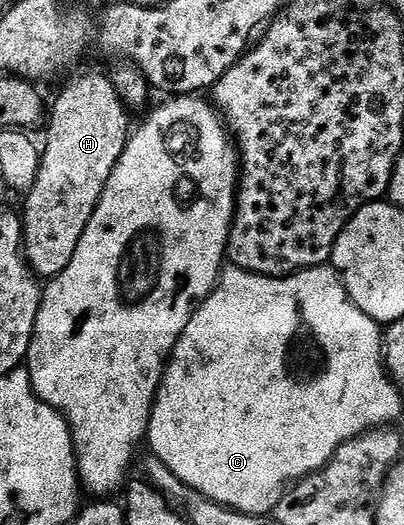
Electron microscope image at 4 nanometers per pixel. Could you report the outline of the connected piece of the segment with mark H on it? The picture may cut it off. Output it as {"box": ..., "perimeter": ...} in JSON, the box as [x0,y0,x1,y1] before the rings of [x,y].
{"box":[21,73,129,279],"perimeter":[[[83,73],[80,77],[75,77],[63,90],[59,93],[59,98],[52,104],[49,109],[49,120],[46,122],[47,129],[47,145],[42,146],[43,158],[41,159],[41,167],[37,179],[33,183],[30,193],[26,194],[27,201],[21,208],[21,220],[23,222],[23,254],[27,257],[27,264],[35,270],[36,274],[43,279],[54,279],[58,277],[61,271],[65,271],[65,267],[69,267],[69,263],[73,259],[73,251],[77,251],[77,243],[81,243],[81,235],[85,235],[85,227],[89,227],[89,219],[93,219],[93,211],[97,207],[97,203],[101,199],[101,195],[105,191],[105,183],[109,183],[109,175],[113,175],[113,167],[117,167],[117,163],[121,159],[121,155],[127,146],[127,138],[129,136],[129,128],[127,129],[127,116],[129,110],[123,101],[117,95],[117,91],[113,87],[110,76],[104,73]]]}

